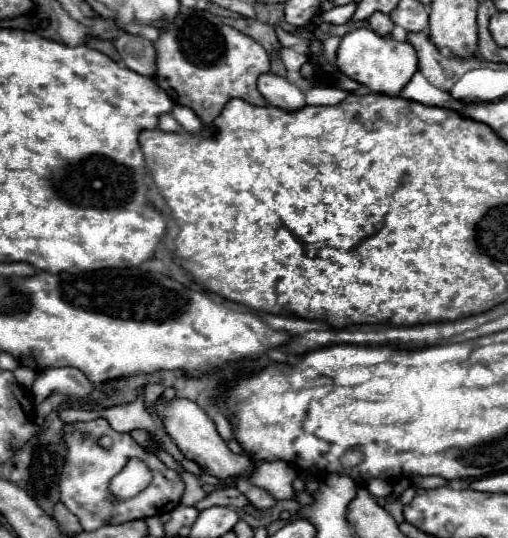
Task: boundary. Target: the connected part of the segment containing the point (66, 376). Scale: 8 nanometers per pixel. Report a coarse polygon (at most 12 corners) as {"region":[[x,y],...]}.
{"region":[[75,367],[45,369],[31,393],[39,405],[55,391],[83,399],[93,383]]}

